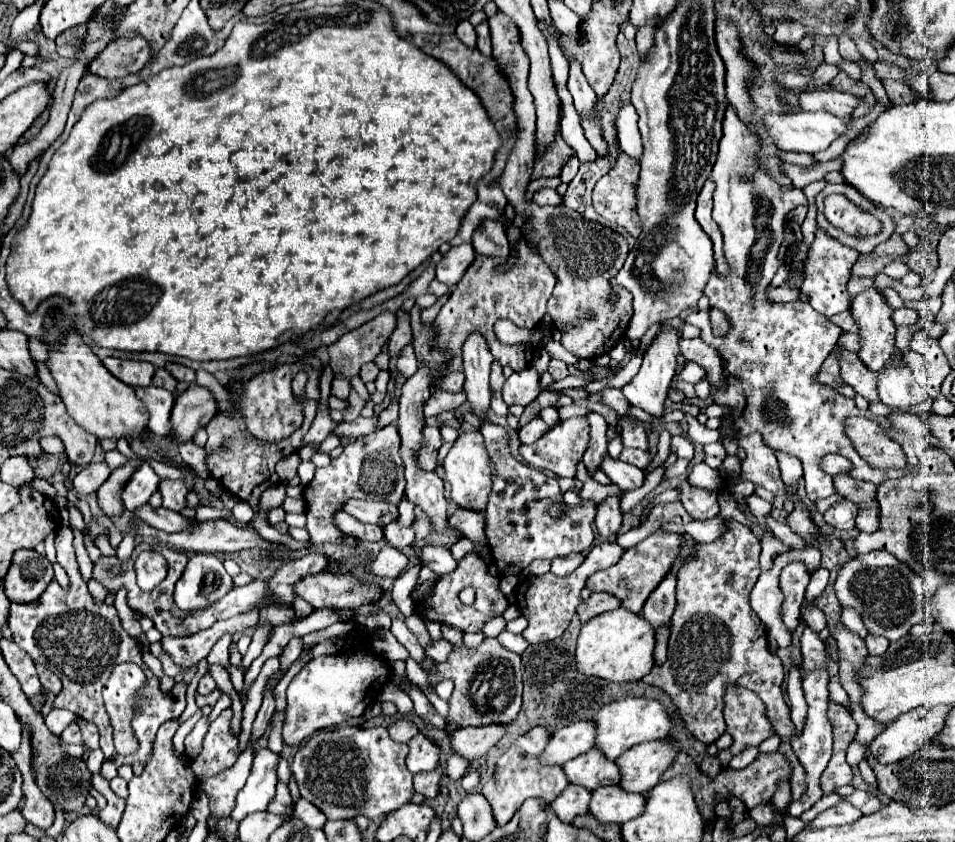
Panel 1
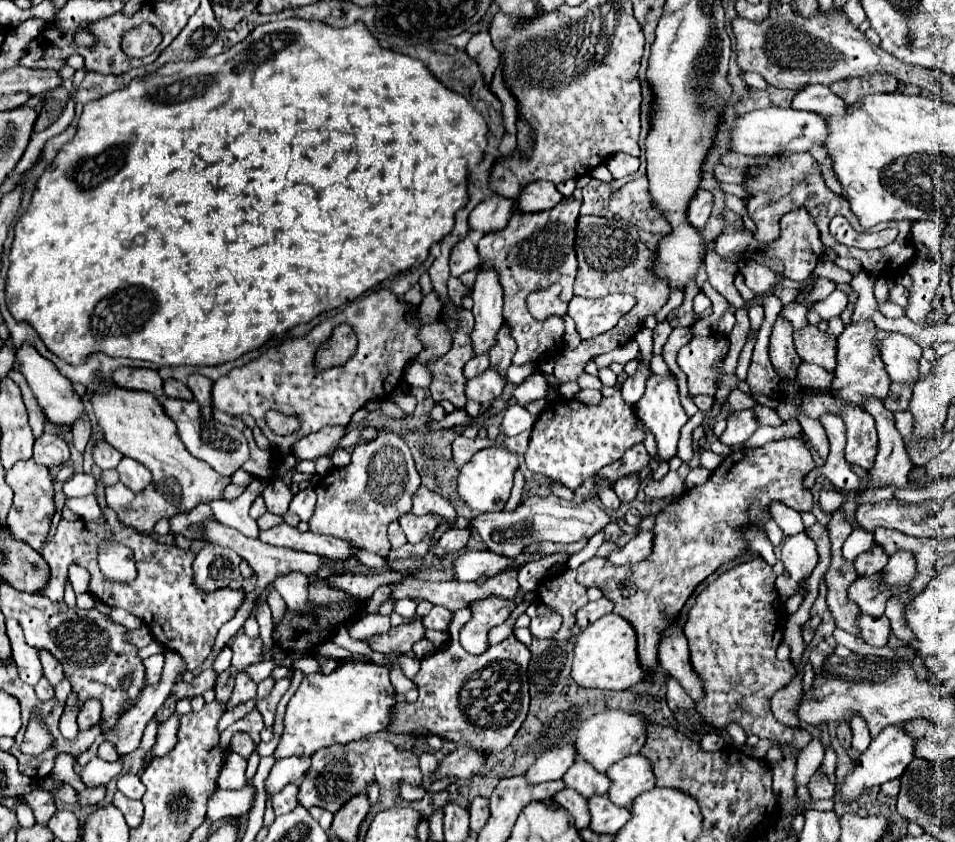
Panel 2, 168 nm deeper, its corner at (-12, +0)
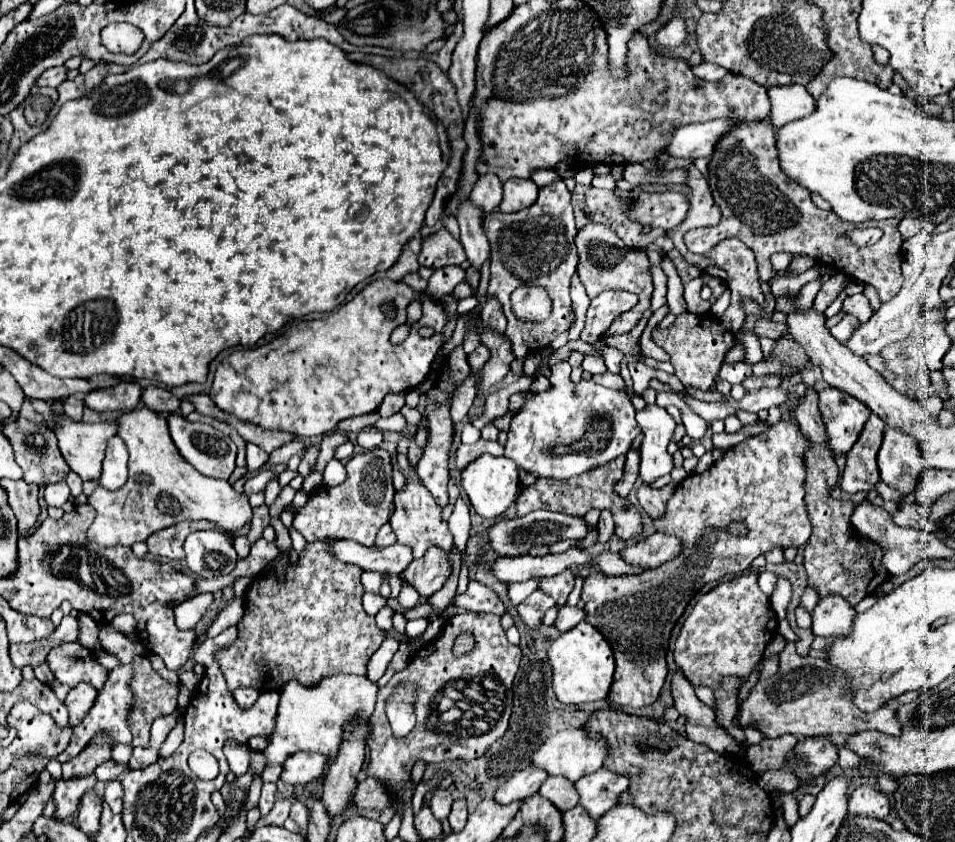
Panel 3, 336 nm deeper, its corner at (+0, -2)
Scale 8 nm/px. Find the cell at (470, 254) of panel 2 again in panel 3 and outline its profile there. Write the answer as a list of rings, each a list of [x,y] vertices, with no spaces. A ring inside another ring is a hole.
[[[444,226],[440,230],[436,230],[434,234],[430,234],[428,238],[422,238],[422,248],[418,254],[420,266],[438,270],[438,268],[450,266],[450,264],[460,266],[464,260],[466,260],[466,252],[464,252],[460,240],[454,238]]]

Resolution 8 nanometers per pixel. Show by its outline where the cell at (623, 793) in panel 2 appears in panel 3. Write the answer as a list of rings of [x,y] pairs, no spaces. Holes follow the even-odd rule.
[[[600,768],[592,776],[580,778],[574,788],[580,796],[578,804],[588,812],[590,818],[598,820],[608,808],[618,804],[618,796],[628,788],[628,778]]]

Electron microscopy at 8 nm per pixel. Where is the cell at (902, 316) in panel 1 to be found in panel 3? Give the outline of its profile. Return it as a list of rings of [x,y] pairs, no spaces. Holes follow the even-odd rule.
[[[854,294],[854,296],[848,296],[844,300],[844,310],[848,314],[854,314],[860,322],[866,322],[870,316],[872,316],[872,308],[868,304],[868,298],[864,294]]]

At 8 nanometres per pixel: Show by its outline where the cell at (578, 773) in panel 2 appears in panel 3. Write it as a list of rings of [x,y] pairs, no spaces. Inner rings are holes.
[[[548,776],[538,794],[550,800],[560,812],[566,812],[578,804],[576,790],[572,790],[572,784],[568,784],[568,780],[564,780],[562,776]]]

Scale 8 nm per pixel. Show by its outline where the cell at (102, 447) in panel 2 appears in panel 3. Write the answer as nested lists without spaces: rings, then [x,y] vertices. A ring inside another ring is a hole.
[[[52,402],[54,408],[54,416],[58,420],[58,428],[56,428],[56,436],[58,436],[58,444],[60,444],[60,452],[66,460],[66,464],[70,466],[72,472],[76,472],[84,482],[86,480],[98,480],[102,474],[102,460],[104,460],[104,450],[106,450],[106,442],[108,438],[112,438],[116,434],[116,422],[98,422],[98,424],[86,424],[86,422],[72,422],[64,416],[62,412],[62,402]]]

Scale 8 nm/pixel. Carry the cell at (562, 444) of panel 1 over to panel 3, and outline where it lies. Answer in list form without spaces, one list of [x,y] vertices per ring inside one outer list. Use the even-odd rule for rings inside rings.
[[[568,360],[558,362],[550,368],[550,388],[546,392],[528,392],[524,398],[524,404],[520,406],[520,410],[514,414],[510,430],[508,430],[508,442],[504,448],[504,456],[516,460],[518,468],[532,472],[536,476],[544,476],[544,478],[556,478],[556,480],[566,480],[578,474],[584,474],[600,464],[606,464],[610,460],[614,460],[616,456],[622,456],[630,450],[632,440],[640,434],[640,426],[634,418],[634,406],[626,394],[626,390],[610,390],[604,388],[602,384],[596,384],[594,380],[580,380],[578,384],[574,384],[570,380],[570,364]],[[596,418],[608,418],[610,420],[610,442],[604,444],[576,444],[588,430],[588,426],[596,420]]]

